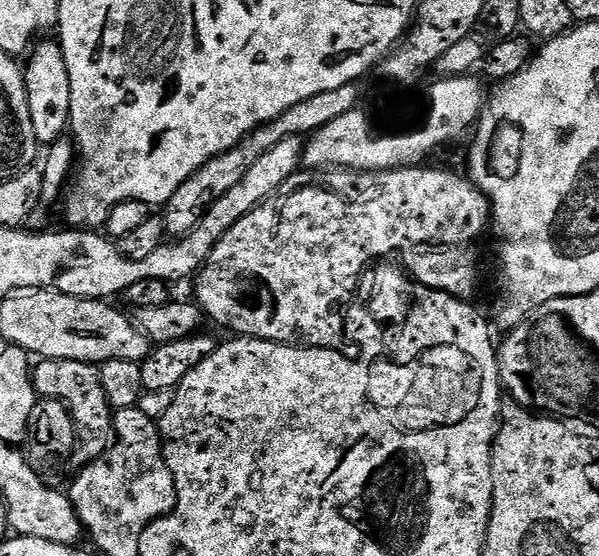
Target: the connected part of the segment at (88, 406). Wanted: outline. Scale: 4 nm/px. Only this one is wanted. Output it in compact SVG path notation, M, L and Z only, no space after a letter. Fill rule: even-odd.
M40 359L35 364L32 380L36 386L37 396L57 399L68 406L76 423L76 441L81 460L97 459L103 451L107 451L108 444L113 438L114 408L106 397L106 389L102 389L102 377L97 364L65 359Z

